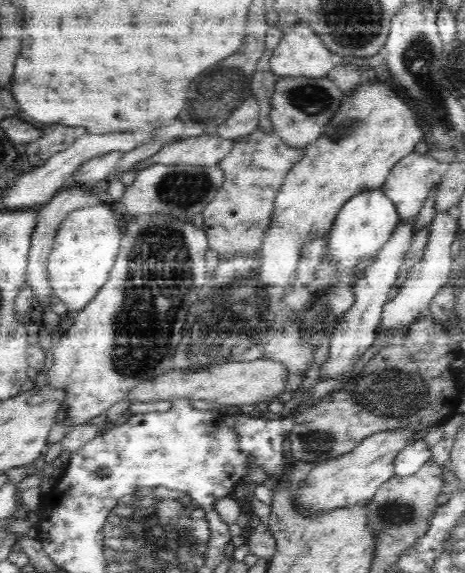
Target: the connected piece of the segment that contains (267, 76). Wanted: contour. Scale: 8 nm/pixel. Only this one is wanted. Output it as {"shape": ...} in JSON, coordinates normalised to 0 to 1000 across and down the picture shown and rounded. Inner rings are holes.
{"shape":[[[570,84],[559,105],[553,108],[551,126],[546,126],[540,145],[540,157],[561,185],[555,227],[572,229],[574,234],[589,230],[581,209],[581,195],[585,192],[585,164],[589,164],[598,140],[596,133],[589,131],[581,120],[578,105],[585,92],[587,87]]]}

